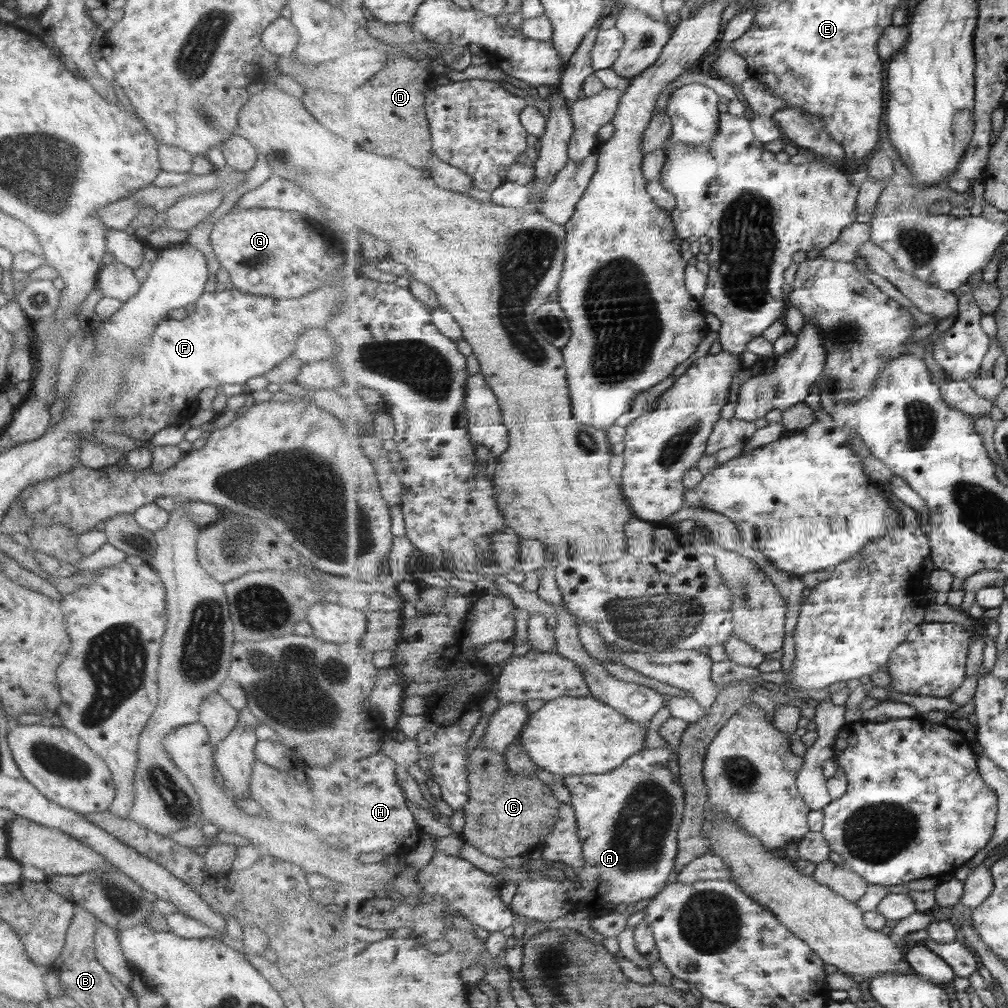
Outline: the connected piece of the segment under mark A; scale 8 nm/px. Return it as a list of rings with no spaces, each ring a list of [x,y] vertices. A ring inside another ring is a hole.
[[[667,744],[667,747],[644,749],[623,763],[623,768],[611,772],[567,776],[565,785],[572,794],[579,838],[585,854],[585,867],[575,870],[570,877],[563,877],[563,882],[545,878],[535,872],[523,878],[510,904],[513,912],[529,919],[551,921],[563,918],[569,912],[588,910],[594,919],[600,910],[609,915],[615,913],[615,906],[631,906],[643,899],[652,900],[656,897],[665,888],[674,871],[679,850],[678,832],[686,816],[685,789],[681,778],[677,780],[669,770],[673,754],[675,750]]]

